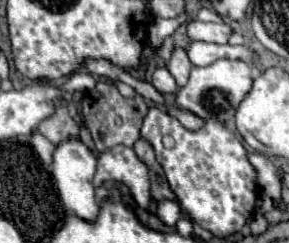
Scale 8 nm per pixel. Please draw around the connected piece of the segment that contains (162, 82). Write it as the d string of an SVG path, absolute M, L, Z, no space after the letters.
M158 67L158 69L154 71L150 83L152 83L154 89L156 89L158 93L162 93L162 95L170 95L170 93L176 93L176 91L178 91L176 81L174 81L174 77L168 73L166 67Z

